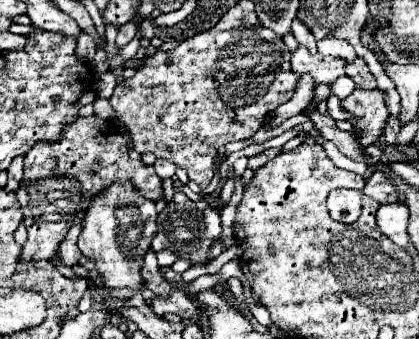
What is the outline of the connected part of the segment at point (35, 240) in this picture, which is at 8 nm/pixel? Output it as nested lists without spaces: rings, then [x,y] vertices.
[[[89,116],[89,118],[77,118],[71,126],[65,126],[59,142],[49,144],[49,142],[37,142],[25,156],[23,162],[23,182],[21,188],[17,190],[17,200],[23,206],[23,218],[25,226],[29,226],[29,240],[23,246],[21,260],[51,260],[63,238],[67,236],[69,228],[77,222],[83,220],[85,210],[89,210],[91,198],[101,194],[109,184],[115,182],[131,182],[133,188],[143,196],[149,198],[151,202],[157,202],[163,196],[163,180],[155,174],[153,166],[145,166],[141,160],[131,160],[127,154],[127,140],[119,132],[117,124],[111,120],[103,120],[99,116]]]

